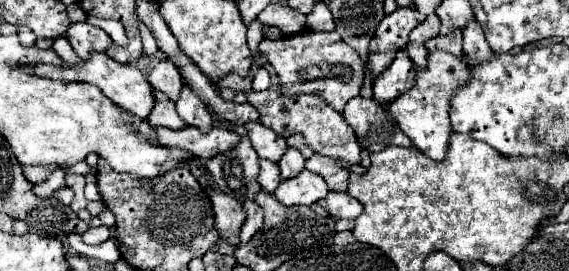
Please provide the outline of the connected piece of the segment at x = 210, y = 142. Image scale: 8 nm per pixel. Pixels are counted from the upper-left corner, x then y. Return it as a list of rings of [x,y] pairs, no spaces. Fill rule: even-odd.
[[[188,126],[184,130],[156,128],[156,142],[168,148],[184,148],[200,160],[210,160],[222,152],[228,152],[230,148],[236,148],[238,134],[234,134],[230,126],[212,128],[208,134],[202,134],[194,126]]]

